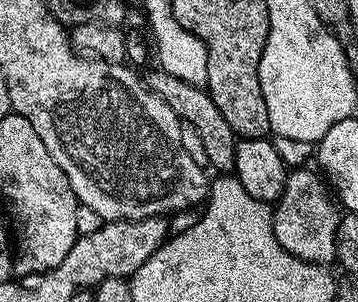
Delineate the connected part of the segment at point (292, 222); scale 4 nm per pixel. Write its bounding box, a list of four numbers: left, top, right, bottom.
[270,169,342,264]

